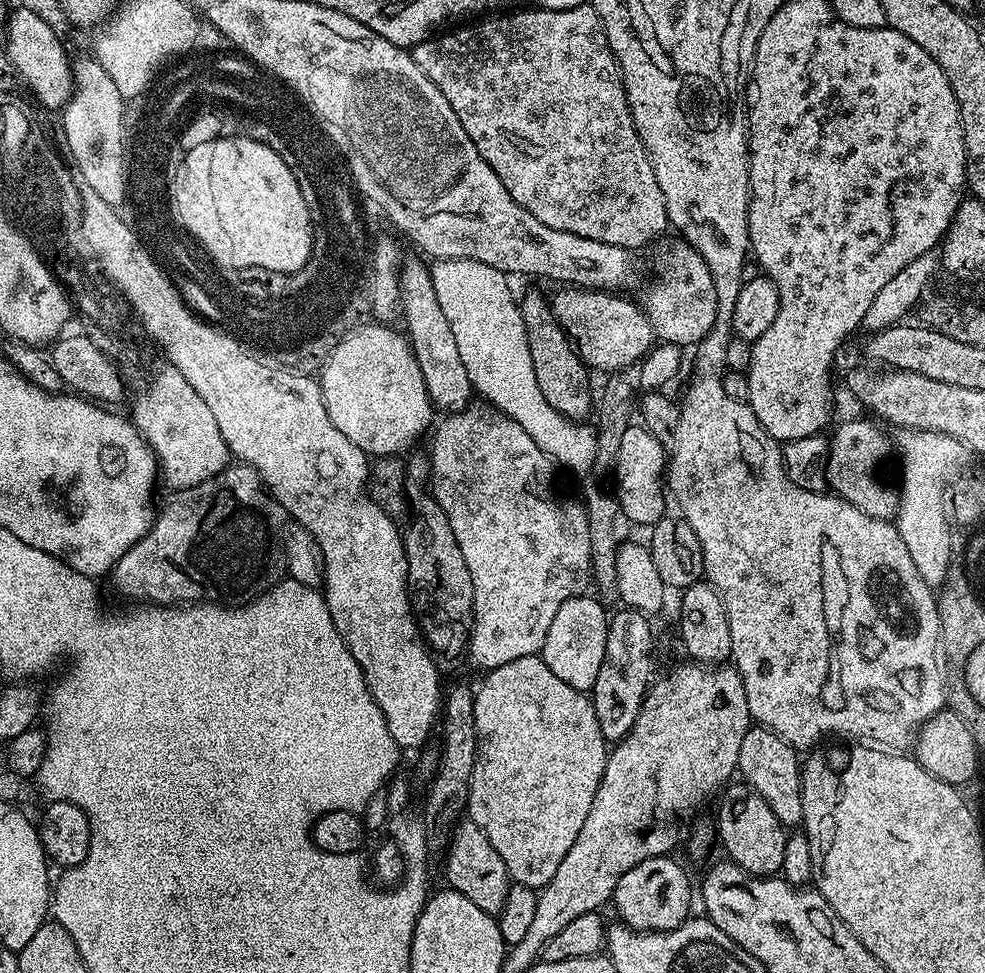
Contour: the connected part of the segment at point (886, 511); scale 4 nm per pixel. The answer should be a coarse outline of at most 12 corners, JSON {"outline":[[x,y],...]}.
{"outline":[[872,420],[831,433],[831,491],[892,520],[902,503],[884,477],[894,440]]}

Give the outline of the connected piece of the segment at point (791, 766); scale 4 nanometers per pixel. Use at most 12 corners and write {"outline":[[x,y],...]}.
{"outline":[[753,726],[739,775],[778,814],[803,825],[802,760],[778,734]]}

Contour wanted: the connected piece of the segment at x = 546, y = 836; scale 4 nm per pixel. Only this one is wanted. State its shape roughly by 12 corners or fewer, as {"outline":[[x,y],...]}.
{"outline":[[539,655],[474,692],[467,819],[542,889],[597,794],[591,699]]}

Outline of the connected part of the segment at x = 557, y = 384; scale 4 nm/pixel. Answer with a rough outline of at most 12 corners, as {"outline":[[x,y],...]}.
{"outline":[[532,288],[518,300],[542,398],[573,422],[594,408],[589,369]]}

